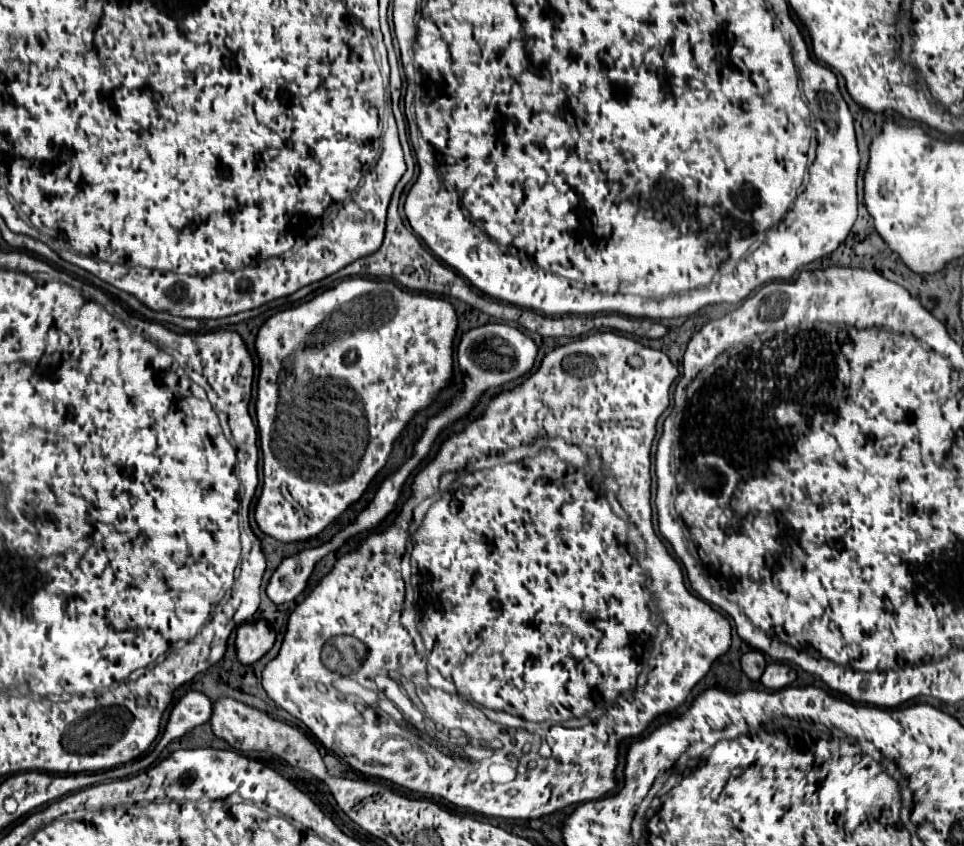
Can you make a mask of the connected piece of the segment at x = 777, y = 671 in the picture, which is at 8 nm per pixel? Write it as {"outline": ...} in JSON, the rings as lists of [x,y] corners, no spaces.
{"outline":[[[773,662],[765,668],[763,676],[761,676],[761,684],[769,690],[781,690],[785,686],[789,686],[793,680],[797,678],[797,672],[793,666],[789,664],[781,664],[781,662]]]}

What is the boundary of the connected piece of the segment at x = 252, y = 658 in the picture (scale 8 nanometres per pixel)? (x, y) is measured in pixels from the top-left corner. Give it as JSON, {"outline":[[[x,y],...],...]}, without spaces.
{"outline":[[[259,618],[253,622],[245,622],[237,630],[237,658],[243,664],[253,664],[261,656],[265,656],[275,644],[277,632],[267,624],[267,620]]]}

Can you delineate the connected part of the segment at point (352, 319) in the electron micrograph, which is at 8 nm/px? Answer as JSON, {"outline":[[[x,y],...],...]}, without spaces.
{"outline":[[[349,278],[339,282],[337,286],[321,292],[319,296],[298,305],[287,307],[281,312],[273,314],[257,334],[257,354],[261,360],[261,374],[259,374],[259,390],[257,390],[257,426],[259,426],[259,444],[263,452],[263,492],[259,496],[255,518],[259,528],[281,540],[281,542],[297,542],[323,532],[349,504],[357,502],[375,474],[385,466],[391,446],[405,424],[413,418],[417,410],[429,406],[435,394],[451,380],[453,374],[453,338],[457,330],[457,316],[453,306],[429,294],[407,292],[395,286],[393,282],[383,280],[367,280],[367,278]]]}

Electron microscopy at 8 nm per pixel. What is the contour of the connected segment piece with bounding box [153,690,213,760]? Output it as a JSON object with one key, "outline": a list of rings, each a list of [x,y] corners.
{"outline":[[[191,690],[187,692],[171,710],[167,728],[163,732],[153,752],[153,760],[159,756],[165,747],[175,738],[181,738],[183,734],[191,732],[195,726],[201,726],[211,720],[213,700],[205,696],[203,692]]]}

